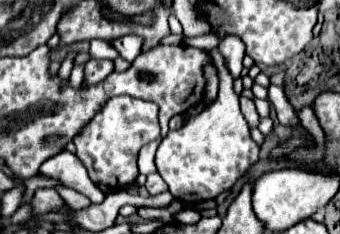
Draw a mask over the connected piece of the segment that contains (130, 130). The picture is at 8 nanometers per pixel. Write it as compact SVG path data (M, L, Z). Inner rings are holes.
M132 96L110 98L92 122L74 138L76 156L86 166L94 184L102 182L108 186L126 186L138 178L136 156L142 146L160 136L160 126L156 118L156 104L146 100L136 100Z

